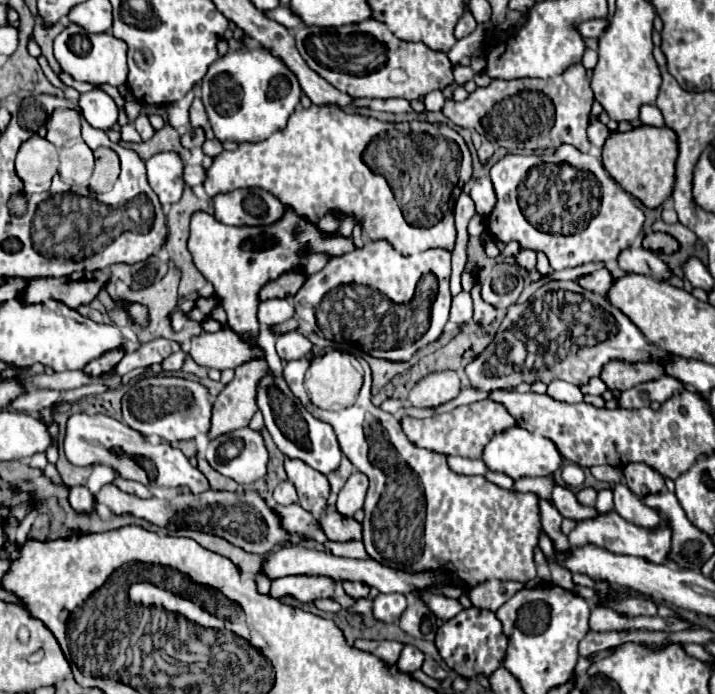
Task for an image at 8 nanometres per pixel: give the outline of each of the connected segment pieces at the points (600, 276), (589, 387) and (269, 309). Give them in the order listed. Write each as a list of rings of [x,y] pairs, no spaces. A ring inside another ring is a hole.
[[[603,266],[603,268],[599,268],[599,270],[591,272],[591,274],[581,274],[581,276],[577,276],[575,280],[577,280],[579,286],[583,286],[583,288],[595,292],[595,294],[605,296],[607,290],[609,290],[609,286],[611,286],[611,282],[613,282],[613,276],[611,276],[609,270]]]
[[[591,378],[589,384],[581,386],[581,392],[583,392],[583,394],[595,394],[595,396],[601,396],[605,390],[609,390],[609,388],[607,388],[607,384],[605,384],[601,378]]]
[[[285,298],[265,300],[259,304],[259,324],[271,326],[271,324],[283,324],[293,316],[293,306]]]

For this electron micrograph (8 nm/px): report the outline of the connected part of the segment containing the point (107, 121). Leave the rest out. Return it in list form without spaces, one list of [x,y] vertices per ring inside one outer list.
[[[91,90],[91,92],[81,94],[79,106],[81,106],[83,118],[93,128],[109,130],[113,124],[117,124],[119,108],[117,108],[115,100],[109,94],[105,94],[103,90]]]

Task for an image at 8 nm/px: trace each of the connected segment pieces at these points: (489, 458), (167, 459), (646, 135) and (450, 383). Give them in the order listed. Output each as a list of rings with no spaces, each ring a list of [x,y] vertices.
[[[513,426],[493,436],[493,440],[483,450],[483,462],[487,464],[489,470],[503,472],[513,480],[517,480],[523,476],[551,476],[555,470],[561,468],[563,456],[559,456],[559,450],[555,448],[555,444],[551,444],[551,440],[547,440],[545,436],[535,436],[525,428]]]
[[[73,414],[67,422],[67,432],[65,432],[65,454],[69,462],[77,466],[89,466],[89,464],[103,464],[111,466],[119,472],[119,476],[127,480],[137,480],[141,484],[153,482],[155,486],[171,486],[171,488],[189,488],[193,494],[209,490],[207,478],[199,472],[199,468],[193,468],[189,460],[183,456],[181,450],[173,448],[171,444],[149,444],[143,440],[143,436],[135,430],[131,430],[127,424],[97,414],[97,416],[87,416],[87,414]]]
[[[639,126],[627,132],[611,132],[601,150],[601,160],[609,176],[631,196],[639,198],[647,208],[661,206],[673,192],[675,160],[677,160],[677,134],[663,126]]]
[[[431,372],[409,394],[415,408],[435,408],[453,400],[461,390],[461,380],[455,372]]]

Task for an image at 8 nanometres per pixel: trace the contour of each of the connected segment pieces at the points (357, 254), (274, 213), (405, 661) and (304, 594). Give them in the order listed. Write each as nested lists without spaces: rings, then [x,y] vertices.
[[[371,240],[363,248],[357,248],[357,250],[343,254],[339,258],[331,258],[327,262],[327,266],[323,270],[319,270],[317,274],[309,276],[305,280],[305,284],[301,286],[301,290],[295,294],[295,298],[293,298],[293,302],[295,302],[294,316],[300,321],[305,332],[319,334],[319,332],[323,332],[323,328],[319,328],[319,322],[315,320],[315,308],[319,306],[319,300],[323,300],[323,292],[331,292],[331,288],[341,288],[343,284],[363,284],[363,286],[369,286],[369,288],[383,292],[383,296],[387,296],[391,302],[403,300],[403,304],[407,304],[407,302],[411,302],[421,276],[427,272],[435,274],[437,284],[439,284],[437,298],[431,306],[433,308],[431,342],[433,342],[441,334],[441,330],[449,318],[449,306],[451,306],[451,292],[449,292],[451,252],[447,252],[443,248],[431,248],[427,252],[403,256],[403,254],[395,252],[395,248],[391,248],[391,244],[387,244],[387,240]]]
[[[237,188],[235,192],[225,192],[219,196],[213,196],[213,210],[215,218],[223,224],[231,226],[265,226],[275,220],[279,220],[285,212],[285,206],[275,200],[269,192],[263,192],[261,188]]]
[[[405,646],[403,652],[401,652],[401,656],[399,656],[399,660],[397,660],[397,668],[399,668],[401,672],[411,674],[411,672],[415,672],[415,670],[421,668],[423,660],[425,660],[425,654],[423,654],[419,648],[415,648],[415,646]]]
[[[283,576],[279,580],[273,580],[269,594],[273,598],[291,594],[299,602],[313,602],[317,598],[331,598],[335,584],[337,582],[327,580],[327,576]]]

